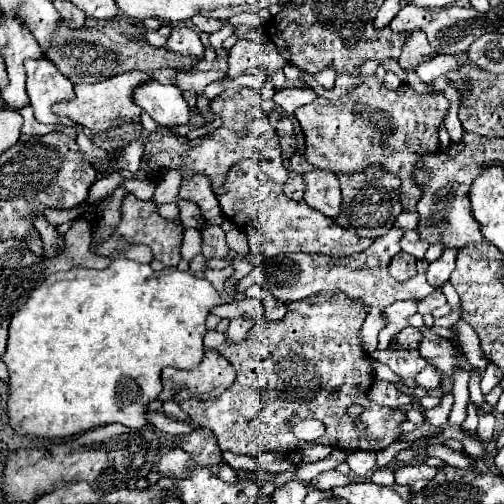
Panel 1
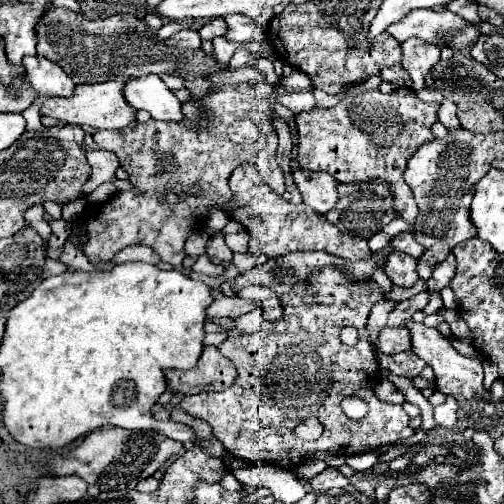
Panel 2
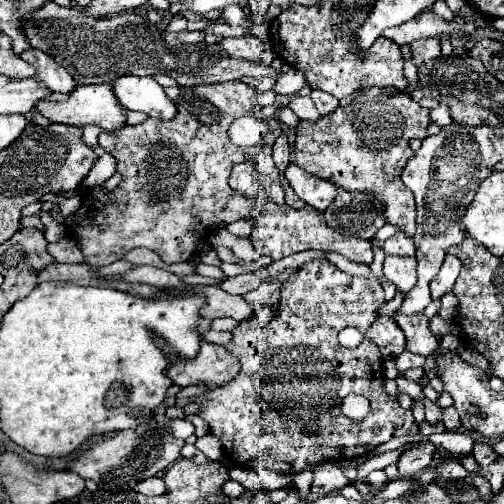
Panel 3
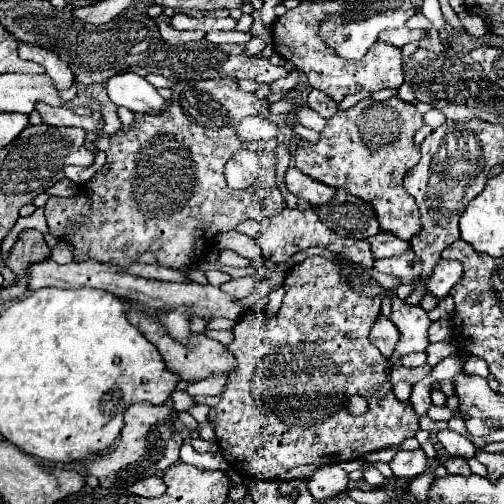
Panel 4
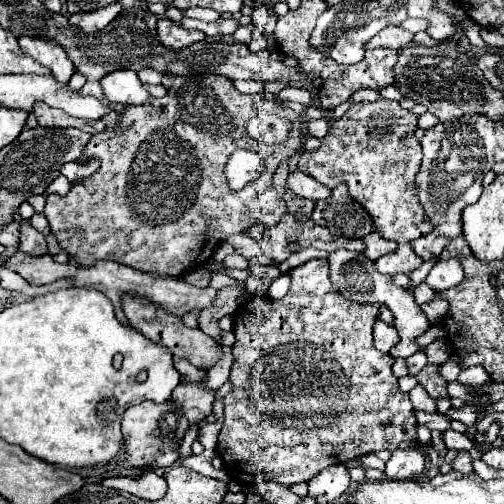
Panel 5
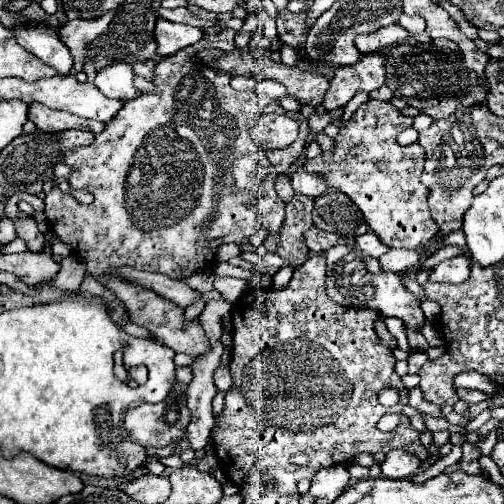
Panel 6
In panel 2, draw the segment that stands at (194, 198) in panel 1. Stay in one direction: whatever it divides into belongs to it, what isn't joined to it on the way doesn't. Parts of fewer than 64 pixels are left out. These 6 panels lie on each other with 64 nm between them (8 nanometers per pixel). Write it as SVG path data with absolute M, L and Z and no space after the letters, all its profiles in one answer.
M212 206L212 209L209 212L209 217L207 221L210 221L210 229L214 231L221 231L226 224L229 222L229 217L226 214L226 218L224 218L224 212L220 210L220 208L216 208L216 206Z

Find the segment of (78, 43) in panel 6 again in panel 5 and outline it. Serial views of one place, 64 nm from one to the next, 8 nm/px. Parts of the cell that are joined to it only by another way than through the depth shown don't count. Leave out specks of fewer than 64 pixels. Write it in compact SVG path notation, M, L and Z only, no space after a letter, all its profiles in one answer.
M108 4L108 8L98 8L96 12L78 12L70 16L70 24L78 26L82 32L102 30L108 22L112 22L122 10L122 4Z

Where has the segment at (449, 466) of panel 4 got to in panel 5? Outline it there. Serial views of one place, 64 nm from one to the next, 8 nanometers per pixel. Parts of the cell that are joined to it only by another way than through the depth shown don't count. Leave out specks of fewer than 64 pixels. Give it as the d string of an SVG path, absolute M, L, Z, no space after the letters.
M458 452L458 456L452 460L452 470L454 472L462 472L462 474L470 474L472 472L472 458L468 452Z

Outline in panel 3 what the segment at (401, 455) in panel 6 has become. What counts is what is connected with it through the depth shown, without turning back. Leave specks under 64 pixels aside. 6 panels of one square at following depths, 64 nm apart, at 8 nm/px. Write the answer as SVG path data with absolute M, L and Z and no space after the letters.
M422 444L422 446L410 448L408 452L404 452L400 456L400 460L398 460L400 476L402 478L414 478L414 476L418 476L422 470L426 470L432 464L434 452L436 452L434 444Z

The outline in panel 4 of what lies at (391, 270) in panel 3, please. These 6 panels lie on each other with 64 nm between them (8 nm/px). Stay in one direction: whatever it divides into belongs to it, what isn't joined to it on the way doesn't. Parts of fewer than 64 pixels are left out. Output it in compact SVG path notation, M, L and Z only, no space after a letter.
M410 250L410 252L402 254L402 256L376 260L374 268L378 272L384 272L384 274L390 274L390 276L398 278L400 284L404 286L404 284L412 284L420 276L422 264L420 264L420 258Z

